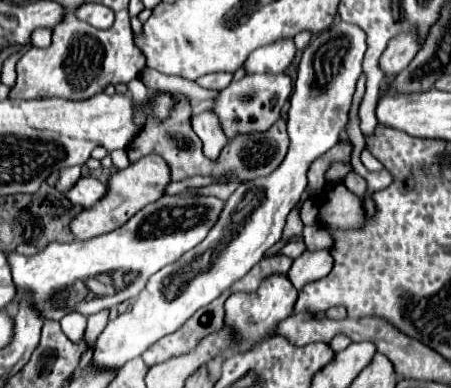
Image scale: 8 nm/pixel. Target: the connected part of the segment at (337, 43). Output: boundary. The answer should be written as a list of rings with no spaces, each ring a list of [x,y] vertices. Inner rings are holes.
[[[337,20],[329,30],[313,36],[313,42],[309,42],[301,56],[295,90],[291,94],[287,122],[291,146],[285,160],[273,174],[239,186],[225,202],[225,210],[221,210],[221,218],[213,230],[209,230],[207,238],[185,252],[177,262],[161,268],[149,278],[133,308],[111,320],[97,338],[91,360],[95,368],[119,370],[127,360],[141,356],[157,340],[179,330],[187,318],[243,278],[265,252],[281,240],[285,218],[301,200],[307,186],[307,170],[311,162],[337,144],[339,132],[347,124],[355,84],[361,76],[363,54],[365,32],[359,26]]]

